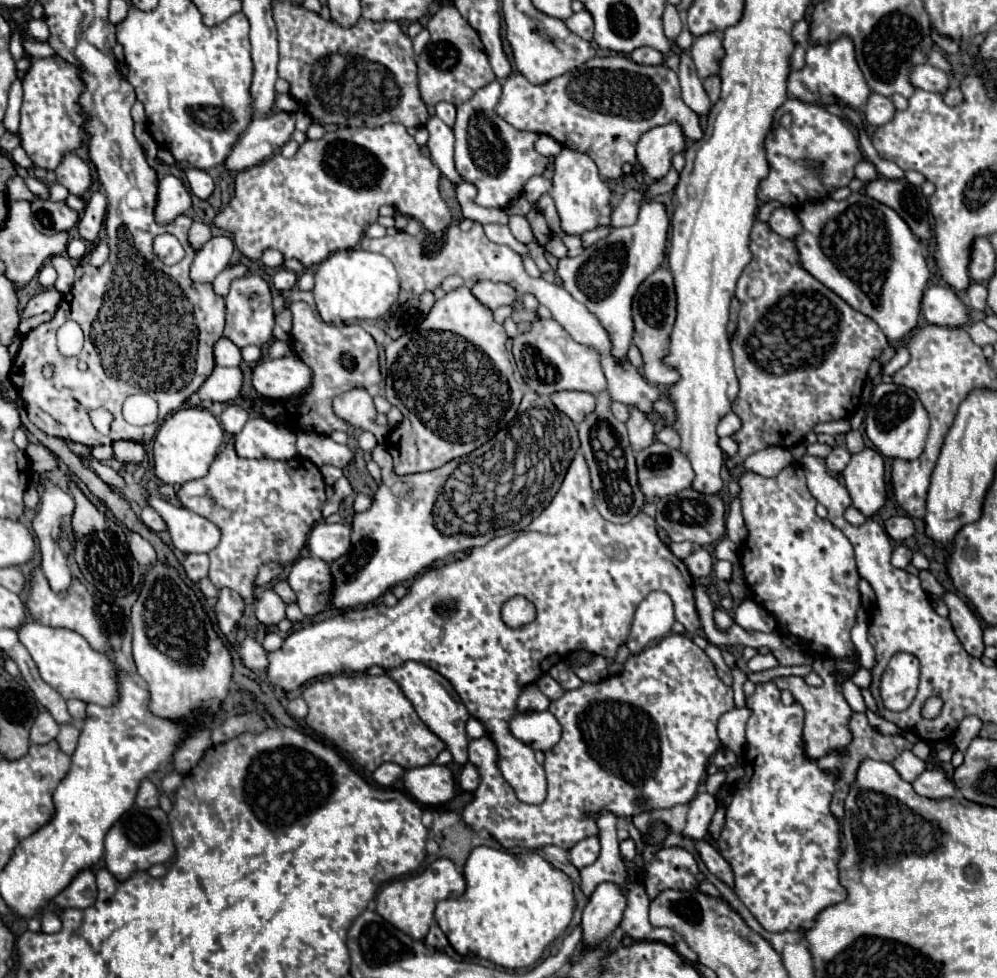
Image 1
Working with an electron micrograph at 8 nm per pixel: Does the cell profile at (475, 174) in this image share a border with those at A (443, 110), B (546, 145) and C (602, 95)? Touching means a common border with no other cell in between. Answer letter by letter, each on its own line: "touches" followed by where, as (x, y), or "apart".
A: touches (455, 116)
B: touches (538, 151)
C: touches (507, 121)

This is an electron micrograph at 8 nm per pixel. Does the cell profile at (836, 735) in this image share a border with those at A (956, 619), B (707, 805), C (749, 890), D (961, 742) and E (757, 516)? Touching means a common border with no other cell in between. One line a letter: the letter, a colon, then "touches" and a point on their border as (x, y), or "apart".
A: apart
B: apart
C: touches (802, 731)
D: apart
E: touches (837, 658)

